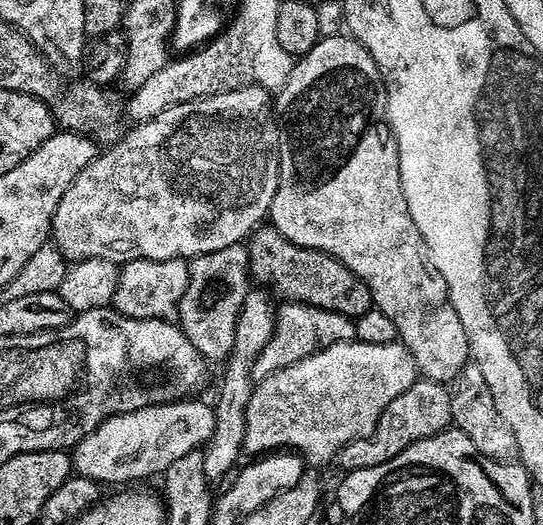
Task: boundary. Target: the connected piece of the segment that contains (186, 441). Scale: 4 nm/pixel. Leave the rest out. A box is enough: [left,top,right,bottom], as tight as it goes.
[73,398,214,484]

